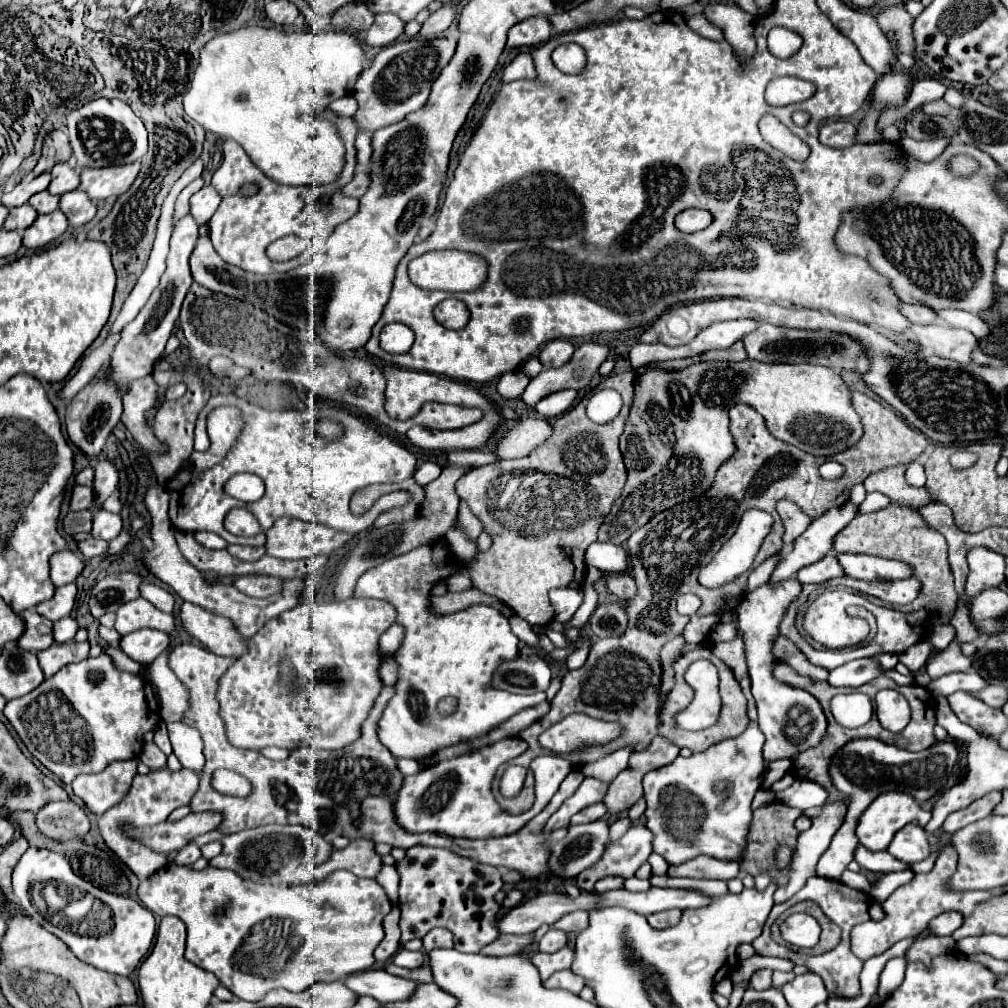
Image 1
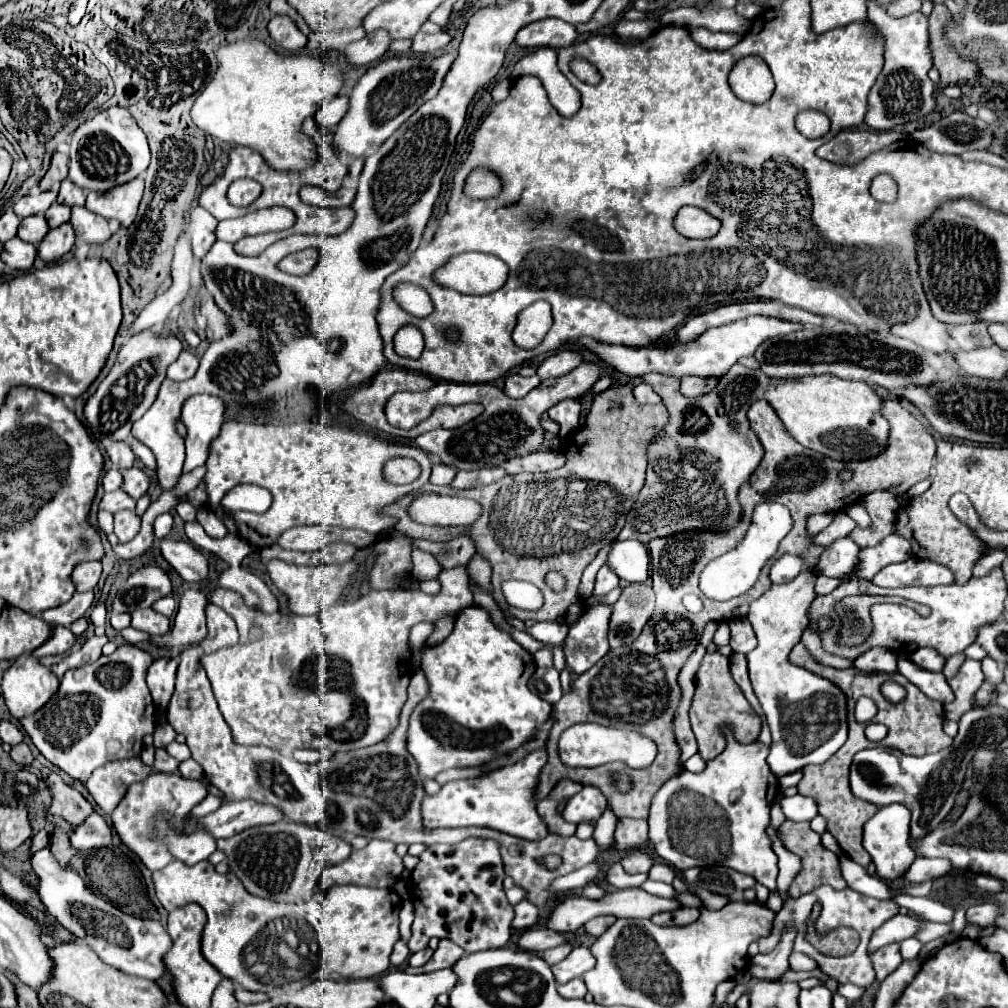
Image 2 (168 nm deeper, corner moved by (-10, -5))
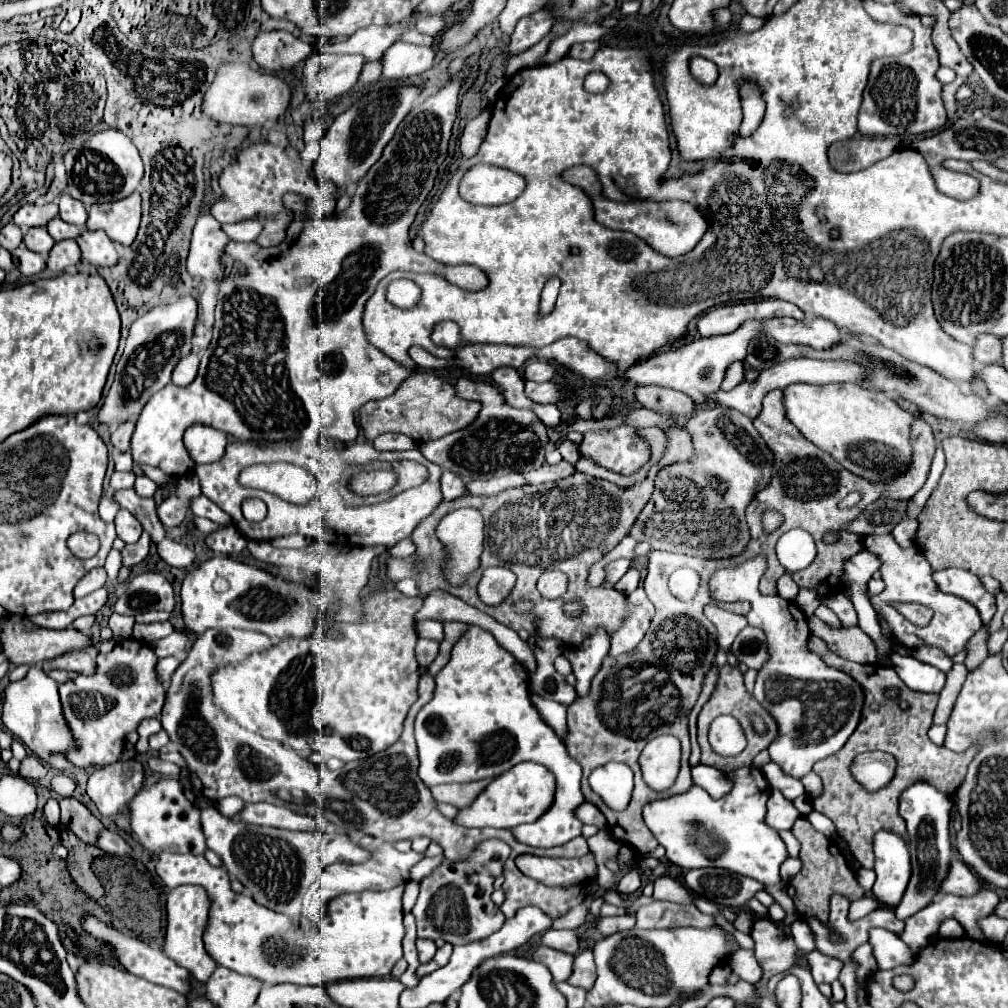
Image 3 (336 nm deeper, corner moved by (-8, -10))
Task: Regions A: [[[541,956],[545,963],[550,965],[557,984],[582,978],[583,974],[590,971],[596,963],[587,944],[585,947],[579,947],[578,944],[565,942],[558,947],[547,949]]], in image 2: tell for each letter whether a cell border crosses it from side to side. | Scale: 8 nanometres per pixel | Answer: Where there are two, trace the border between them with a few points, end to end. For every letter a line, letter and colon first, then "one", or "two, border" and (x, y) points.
A: two, border (575, 944), (566, 957), (550, 966)

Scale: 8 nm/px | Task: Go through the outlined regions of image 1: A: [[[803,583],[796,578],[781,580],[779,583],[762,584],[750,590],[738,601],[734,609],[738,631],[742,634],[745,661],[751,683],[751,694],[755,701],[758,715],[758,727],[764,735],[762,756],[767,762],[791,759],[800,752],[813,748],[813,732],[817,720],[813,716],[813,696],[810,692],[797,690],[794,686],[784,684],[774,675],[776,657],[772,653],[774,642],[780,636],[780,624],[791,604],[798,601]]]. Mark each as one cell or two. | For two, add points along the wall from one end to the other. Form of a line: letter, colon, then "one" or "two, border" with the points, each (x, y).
A: one

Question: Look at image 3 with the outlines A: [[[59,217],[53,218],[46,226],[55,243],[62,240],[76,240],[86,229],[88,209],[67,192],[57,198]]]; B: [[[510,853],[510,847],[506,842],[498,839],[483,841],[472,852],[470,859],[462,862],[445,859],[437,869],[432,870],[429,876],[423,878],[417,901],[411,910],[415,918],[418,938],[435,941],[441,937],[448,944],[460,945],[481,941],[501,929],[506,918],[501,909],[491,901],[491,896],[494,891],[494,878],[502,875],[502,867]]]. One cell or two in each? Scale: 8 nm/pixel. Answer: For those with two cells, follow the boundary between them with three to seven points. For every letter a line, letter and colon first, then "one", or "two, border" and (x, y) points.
A: two, border (59, 217), (71, 223), (83, 229)
B: one

